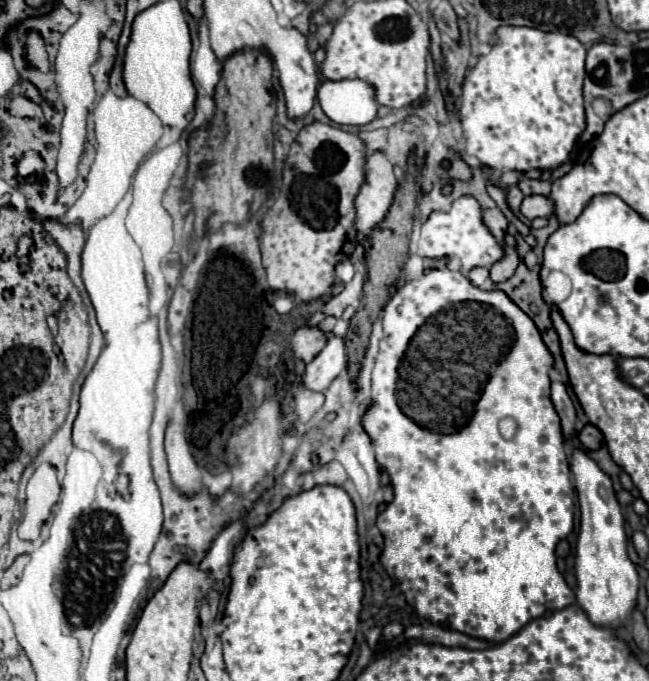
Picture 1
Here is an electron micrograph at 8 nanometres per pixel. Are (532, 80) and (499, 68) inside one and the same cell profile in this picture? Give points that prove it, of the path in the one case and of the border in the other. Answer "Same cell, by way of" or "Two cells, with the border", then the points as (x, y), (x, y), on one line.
Same cell, by way of (512, 79)

